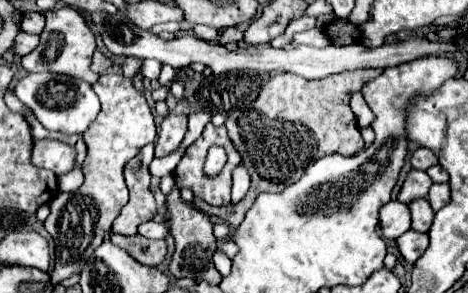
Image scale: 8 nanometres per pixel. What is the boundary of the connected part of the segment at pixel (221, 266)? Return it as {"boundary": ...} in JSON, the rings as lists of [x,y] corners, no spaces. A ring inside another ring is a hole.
{"boundary":[[[220,249],[214,253],[214,265],[216,265],[216,269],[220,271],[220,275],[222,277],[226,277],[228,273],[230,273],[230,265],[232,265],[232,261],[230,261],[230,257],[226,255],[226,253],[222,253]]]}

